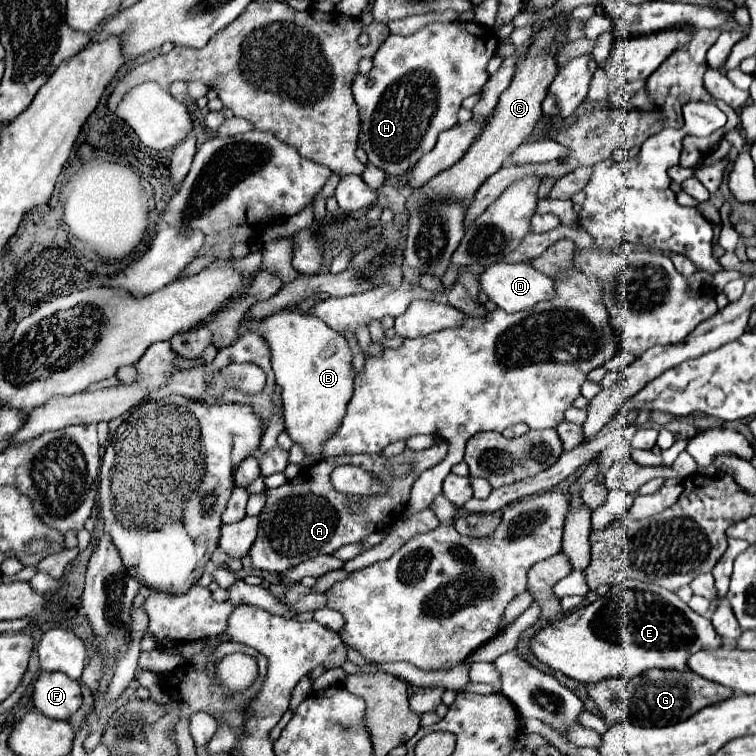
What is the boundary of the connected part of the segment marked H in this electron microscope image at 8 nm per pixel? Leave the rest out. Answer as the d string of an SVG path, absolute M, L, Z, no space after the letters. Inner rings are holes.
M454 21L431 23L409 37L389 35L373 57L373 69L353 81L361 117L359 141L369 163L389 175L403 175L429 153L437 135L457 125L461 101L479 93L489 79L487 63L497 51L495 37L483 25Z

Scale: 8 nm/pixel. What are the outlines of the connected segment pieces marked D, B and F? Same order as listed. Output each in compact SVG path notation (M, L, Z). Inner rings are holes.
M505 261L489 265L479 275L479 289L483 293L487 293L489 301L493 301L497 307L505 309L507 313L517 313L517 311L529 309L535 303L551 299L555 295L553 281L547 275L535 271L529 263L505 263Z
M279 311L265 321L251 323L249 329L263 333L269 343L275 379L283 397L285 431L295 443L303 445L307 455L321 453L323 441L339 427L339 417L353 393L353 351L349 341L317 317L291 311Z
M51 671L51 673L41 673L37 681L33 683L33 705L51 719L69 719L79 707L81 707L81 687L79 681L69 679L65 673Z

